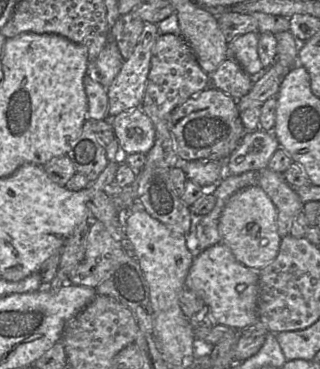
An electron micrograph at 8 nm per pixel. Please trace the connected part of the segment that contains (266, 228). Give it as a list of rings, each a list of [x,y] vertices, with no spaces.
[[[259,185],[242,188],[229,198],[220,216],[218,231],[221,242],[229,247],[236,260],[251,269],[260,271],[278,255],[282,238],[278,233],[276,208]]]

